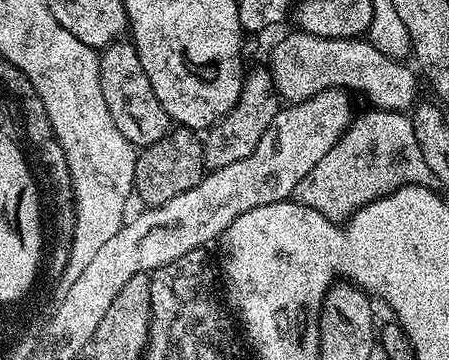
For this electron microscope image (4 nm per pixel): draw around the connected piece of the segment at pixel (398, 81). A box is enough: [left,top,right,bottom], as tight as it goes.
[269,31,420,113]

